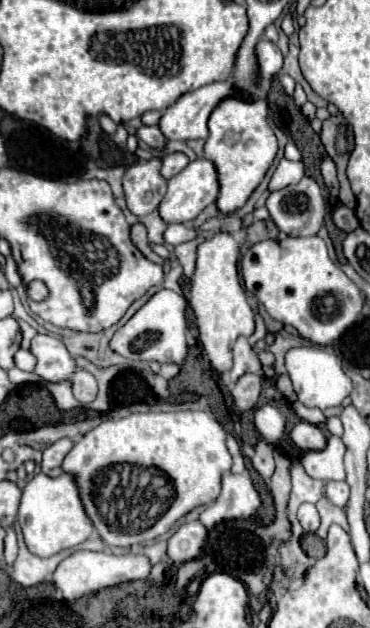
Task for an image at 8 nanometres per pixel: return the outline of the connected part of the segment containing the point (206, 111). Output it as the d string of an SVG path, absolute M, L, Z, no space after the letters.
M234 80L212 82L194 92L184 94L176 104L164 110L160 130L168 140L208 138L208 118L212 110L230 96L240 96Z

